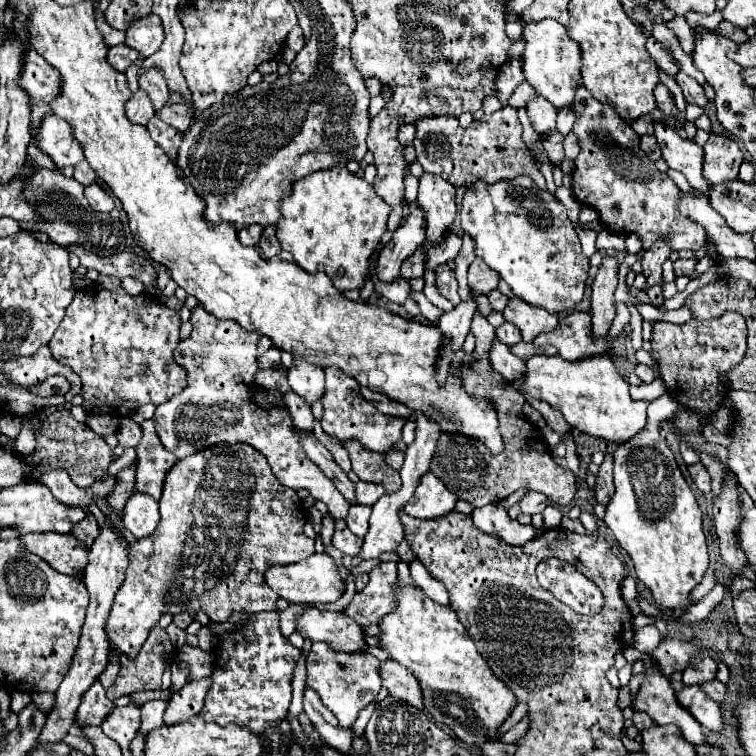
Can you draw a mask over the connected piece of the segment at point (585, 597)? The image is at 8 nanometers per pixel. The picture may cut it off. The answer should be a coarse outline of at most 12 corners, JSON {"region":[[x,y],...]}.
{"region":[[550,558],[540,585],[578,614],[598,614],[602,594],[572,564]]}

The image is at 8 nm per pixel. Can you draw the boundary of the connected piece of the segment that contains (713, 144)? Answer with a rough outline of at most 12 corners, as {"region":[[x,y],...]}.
{"region":[[710,134],[704,178],[716,186],[738,178],[744,158],[734,140]]}

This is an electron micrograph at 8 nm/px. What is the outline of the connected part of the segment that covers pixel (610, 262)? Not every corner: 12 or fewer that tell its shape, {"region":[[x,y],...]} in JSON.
{"region":[[604,256],[592,284],[592,330],[606,336],[616,316],[618,258]]}

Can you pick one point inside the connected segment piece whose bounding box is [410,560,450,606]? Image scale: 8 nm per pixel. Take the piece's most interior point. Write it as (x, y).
(432, 588)

